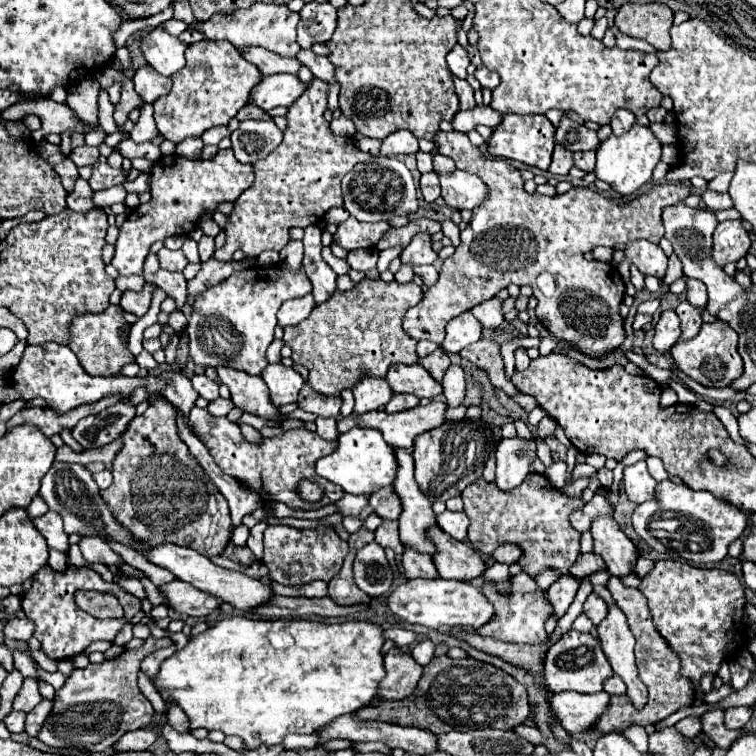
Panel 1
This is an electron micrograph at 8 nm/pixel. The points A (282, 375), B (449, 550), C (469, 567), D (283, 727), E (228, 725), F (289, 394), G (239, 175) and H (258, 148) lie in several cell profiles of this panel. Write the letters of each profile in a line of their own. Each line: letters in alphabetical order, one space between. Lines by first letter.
A F
B C
D E
G
H

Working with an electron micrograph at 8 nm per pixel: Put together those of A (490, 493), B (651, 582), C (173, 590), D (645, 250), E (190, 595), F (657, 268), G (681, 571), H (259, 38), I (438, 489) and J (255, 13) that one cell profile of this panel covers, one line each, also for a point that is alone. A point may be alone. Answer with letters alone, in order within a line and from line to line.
A
B G
C E
D F
H J
I

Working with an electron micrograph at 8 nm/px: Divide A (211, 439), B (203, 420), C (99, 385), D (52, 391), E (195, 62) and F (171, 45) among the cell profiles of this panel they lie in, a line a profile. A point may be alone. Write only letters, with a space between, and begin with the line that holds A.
A B
C D
E
F

